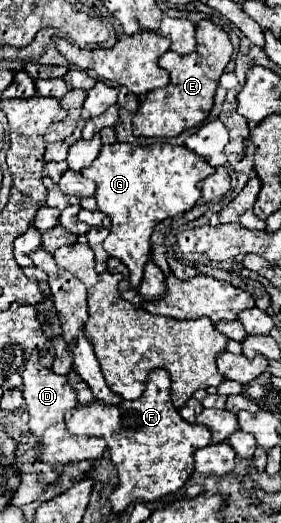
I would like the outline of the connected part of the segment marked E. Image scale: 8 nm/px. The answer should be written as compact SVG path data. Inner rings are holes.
M209 19L195 25L195 39L195 51L189 55L173 55L171 51L161 55L159 67L169 71L171 81L165 89L155 89L141 101L141 107L133 117L133 131L137 137L177 137L185 129L197 127L207 119L219 77L231 61L233 45L229 35Z

